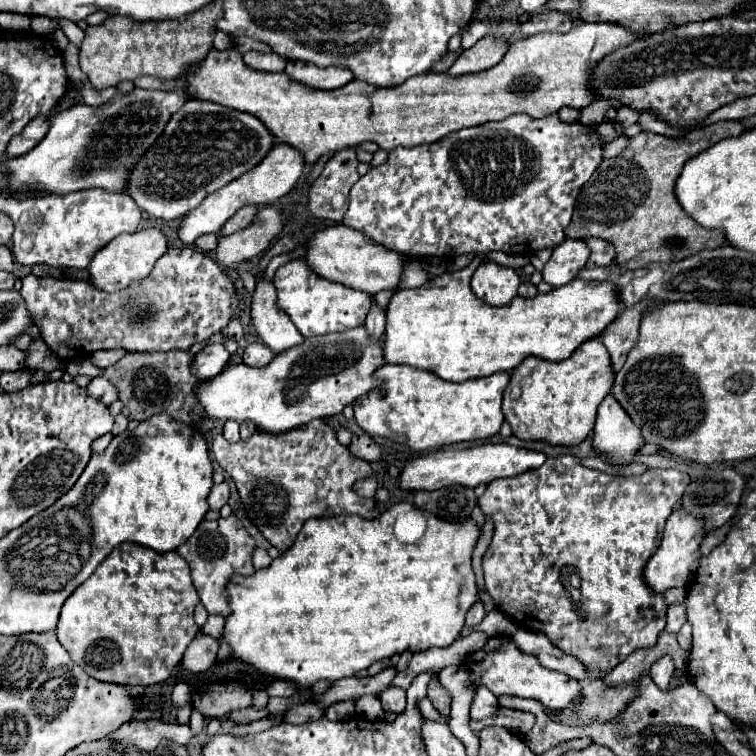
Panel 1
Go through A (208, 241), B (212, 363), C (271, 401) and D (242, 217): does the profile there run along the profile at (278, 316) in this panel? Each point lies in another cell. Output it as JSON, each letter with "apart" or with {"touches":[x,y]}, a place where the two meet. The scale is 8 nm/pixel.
{"A":"apart","B":"apart","C":{"touches":[290,348]},"D":"apart"}

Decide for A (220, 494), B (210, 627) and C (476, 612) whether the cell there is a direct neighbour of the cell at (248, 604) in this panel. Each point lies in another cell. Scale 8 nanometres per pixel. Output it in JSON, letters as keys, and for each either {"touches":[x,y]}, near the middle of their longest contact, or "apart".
{"A":"apart","B":{"touches":[222,628]},"C":{"touches":[467,611]}}

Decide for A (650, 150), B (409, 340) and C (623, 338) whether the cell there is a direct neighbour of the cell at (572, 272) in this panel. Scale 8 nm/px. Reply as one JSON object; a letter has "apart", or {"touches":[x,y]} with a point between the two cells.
{"A":{"touches":[575,238]},"B":{"touches":[565,284]},"C":"apart"}

